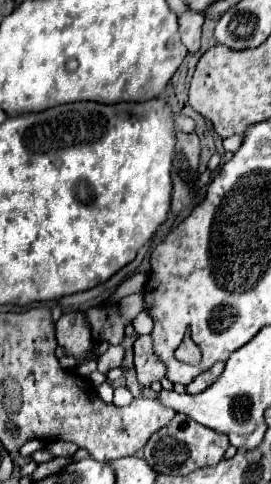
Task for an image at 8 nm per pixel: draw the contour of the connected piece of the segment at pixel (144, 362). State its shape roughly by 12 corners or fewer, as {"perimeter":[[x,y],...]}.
{"perimeter":[[149,336],[135,340],[135,370],[143,386],[165,376]]}

